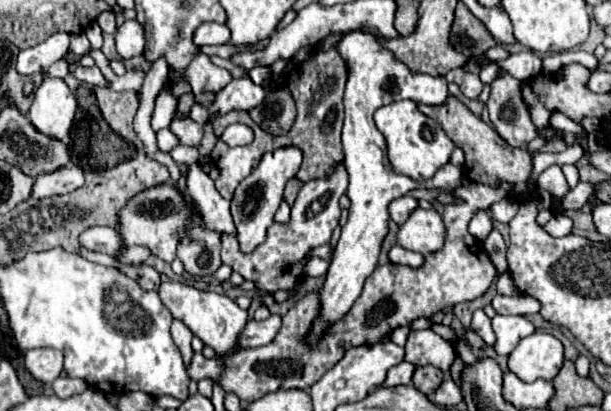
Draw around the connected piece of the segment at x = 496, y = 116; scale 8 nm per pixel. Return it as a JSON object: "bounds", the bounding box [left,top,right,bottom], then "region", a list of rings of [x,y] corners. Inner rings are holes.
{"bounds":[487,70,587,150],"region":[[[499,70],[499,76],[491,82],[491,94],[489,94],[489,100],[487,100],[487,110],[489,110],[489,116],[491,116],[491,122],[497,130],[497,134],[507,140],[511,146],[515,148],[527,148],[527,144],[531,140],[535,140],[537,136],[543,136],[543,138],[549,138],[549,140],[557,140],[557,132],[559,132],[559,138],[569,146],[569,144],[579,144],[587,150],[587,134],[569,134],[569,132],[561,132],[561,130],[539,130],[535,128],[535,124],[531,122],[531,116],[529,116],[529,110],[525,108],[525,102],[523,102],[523,96],[521,96],[521,86],[523,82],[513,78],[507,70]]]}

